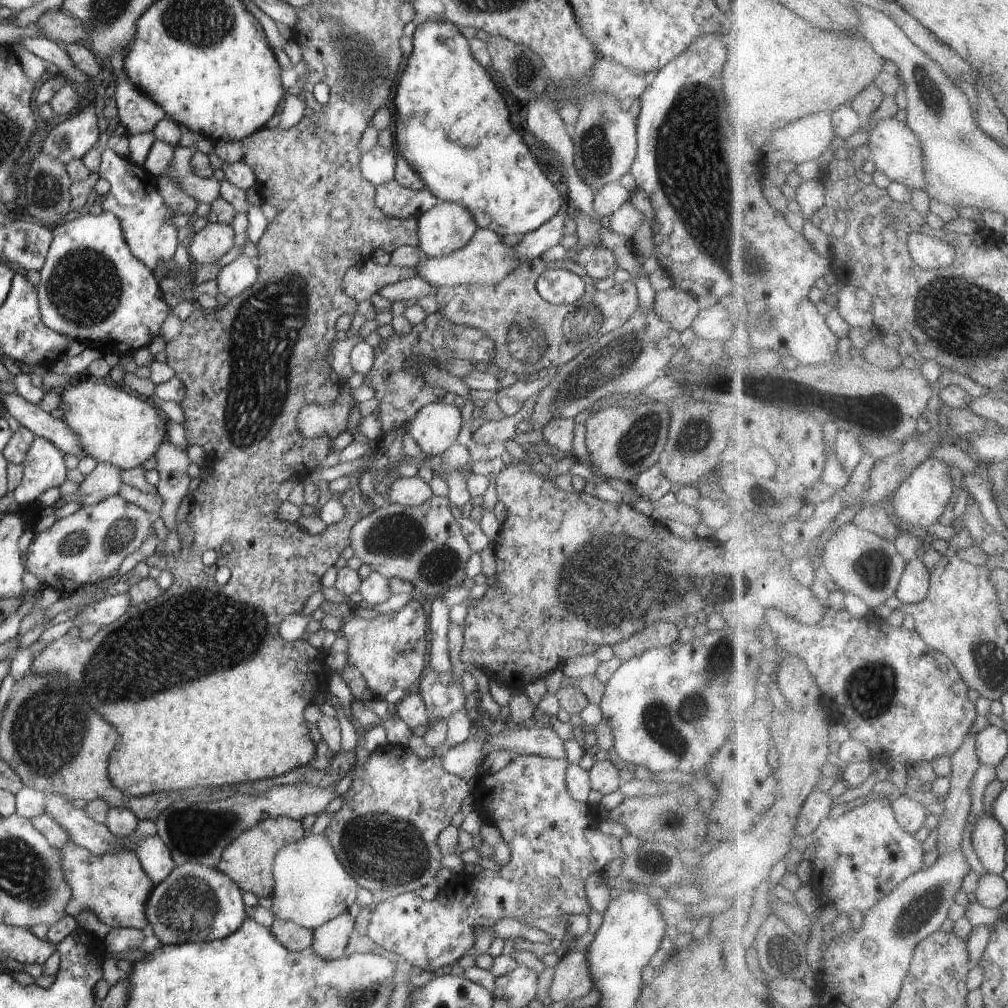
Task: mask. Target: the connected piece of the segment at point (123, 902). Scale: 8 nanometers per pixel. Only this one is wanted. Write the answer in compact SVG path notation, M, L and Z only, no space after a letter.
M70 841L58 850L58 854L62 858L64 878L68 886L72 888L72 898L66 904L66 914L75 917L80 912L89 911L110 928L149 931L146 902L155 884L142 870L135 852L130 852L126 848L118 848L110 854L96 856Z

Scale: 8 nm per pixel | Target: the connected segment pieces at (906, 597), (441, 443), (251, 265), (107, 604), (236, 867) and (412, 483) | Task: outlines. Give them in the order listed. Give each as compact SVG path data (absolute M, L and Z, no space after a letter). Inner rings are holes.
M922 558L909 562L897 596L904 603L918 604L926 600L931 591L933 572Z
M443 401L427 404L416 412L405 431L426 456L440 456L457 443L456 438L464 424L460 411L456 405Z
M242 252L234 261L220 268L216 278L218 293L222 293L227 298L234 298L246 288L250 288L257 276L256 259Z
M123 593L119 595L109 596L106 597L99 602L94 602L94 604L88 604L89 606L86 608L83 608L81 612L79 612L71 621L73 626L76 626L77 628L81 628L80 626L77 626L76 620L79 624L94 624L98 627L106 626L107 624L110 624L111 622L114 622L124 611L128 610L130 608L130 595Z
M285 816L266 818L266 820L256 824L254 828L242 832L238 835L238 838L234 838L231 843L228 843L228 846L224 848L224 852L221 854L216 869L227 874L242 892L250 892L258 898L270 897L275 886L273 864L276 853L285 844L298 842L298 839L305 834L301 822L290 820Z
M401 476L395 482L390 483L385 498L388 498L388 502L392 504L413 507L430 500L433 496L429 483L424 482L422 478Z

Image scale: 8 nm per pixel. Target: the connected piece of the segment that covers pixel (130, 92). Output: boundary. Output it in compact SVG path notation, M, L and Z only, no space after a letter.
M118 46L110 56L110 64L116 73L116 92L113 98L118 108L118 118L130 135L152 132L156 123L168 118L168 114L158 104L154 104L138 86L132 84L124 70L124 55L125 48Z

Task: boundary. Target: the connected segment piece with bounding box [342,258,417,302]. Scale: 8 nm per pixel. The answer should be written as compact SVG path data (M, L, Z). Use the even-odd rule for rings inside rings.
M370 258L346 271L342 278L342 290L350 298L362 302L369 300L374 294L379 294L380 288L416 275L416 267L400 268L391 262L380 265Z

